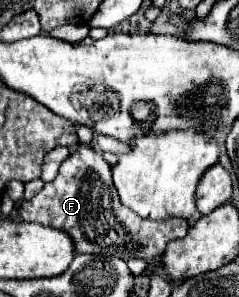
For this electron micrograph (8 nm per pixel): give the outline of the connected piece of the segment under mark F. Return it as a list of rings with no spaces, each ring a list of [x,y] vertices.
[[[79,143],[77,149],[61,163],[55,181],[45,183],[33,199],[21,201],[19,215],[23,221],[63,229],[71,235],[77,253],[117,255],[125,261],[133,257],[153,261],[163,255],[163,249],[171,239],[181,237],[181,219],[141,219],[137,213],[123,207],[111,181],[111,167],[101,153],[85,143]]]

